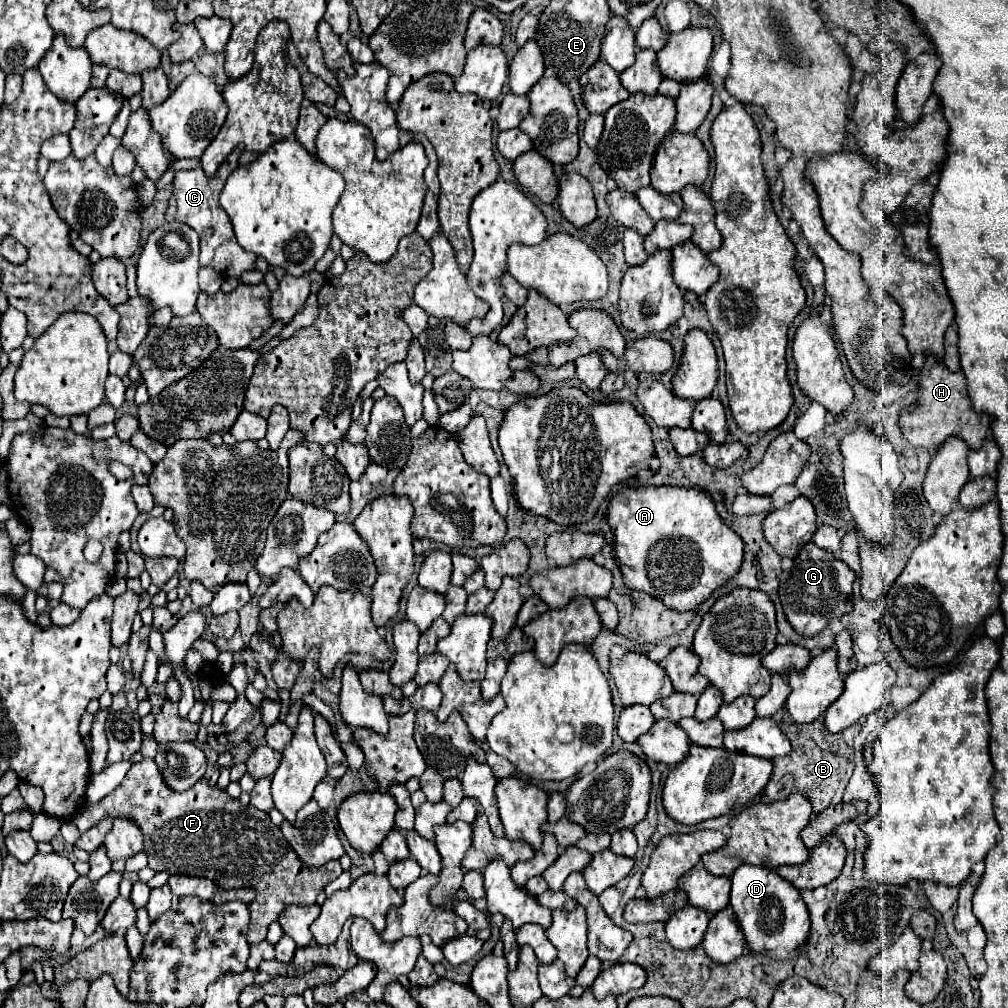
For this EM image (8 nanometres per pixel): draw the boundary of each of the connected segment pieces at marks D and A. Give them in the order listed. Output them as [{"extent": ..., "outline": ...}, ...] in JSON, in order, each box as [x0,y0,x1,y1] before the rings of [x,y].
[{"extent":[731,864,809,958],"outline":[[[741,864],[737,872],[731,876],[731,908],[745,932],[745,940],[755,952],[767,952],[777,958],[793,958],[797,948],[805,942],[809,934],[809,912],[807,906],[793,884],[789,880],[781,880],[775,870]]]},{"extent":[607,486,743,612],"outline":[[[623,486],[609,502],[607,522],[615,534],[613,550],[625,586],[647,592],[679,612],[695,610],[743,562],[741,536],[717,516],[713,498],[701,488]]]}]

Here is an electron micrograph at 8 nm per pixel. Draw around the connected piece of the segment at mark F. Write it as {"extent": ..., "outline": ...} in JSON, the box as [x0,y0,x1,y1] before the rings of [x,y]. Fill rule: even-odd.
{"extent":[73,758,343,942],"outline":[[[143,758],[129,768],[125,780],[109,796],[93,806],[83,806],[73,822],[79,832],[87,832],[103,816],[127,816],[143,830],[149,868],[155,872],[167,870],[169,874],[205,876],[217,882],[221,888],[253,888],[257,892],[257,900],[249,904],[249,942],[261,942],[265,940],[267,926],[279,918],[287,904],[313,904],[317,894],[331,880],[335,880],[343,868],[339,860],[323,864],[321,868],[301,864],[279,826],[271,822],[267,812],[261,812],[249,804],[245,808],[237,808],[239,814],[233,812],[229,816],[227,806],[233,804],[235,798],[231,798],[219,786],[211,786],[207,778],[201,778],[185,792],[165,788],[165,780],[161,780],[155,760]],[[227,818],[231,820],[229,824]]]}

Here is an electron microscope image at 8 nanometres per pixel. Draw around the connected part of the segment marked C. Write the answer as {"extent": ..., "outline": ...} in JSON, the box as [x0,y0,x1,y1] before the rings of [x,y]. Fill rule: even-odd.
{"extent":[165,148,257,278],"outline":[[[235,148],[227,156],[227,160],[221,164],[221,168],[215,172],[213,178],[207,178],[201,168],[177,172],[175,180],[173,180],[173,196],[169,198],[169,208],[165,212],[167,222],[173,222],[173,220],[185,222],[199,234],[199,240],[201,240],[199,262],[201,262],[201,266],[211,266],[217,272],[221,272],[221,276],[231,276],[231,278],[241,276],[241,272],[253,270],[255,258],[257,258],[257,256],[253,256],[253,252],[247,252],[245,248],[241,248],[235,242],[237,238],[233,236],[233,224],[231,224],[227,212],[219,204],[219,194],[223,192],[227,176],[239,166],[239,156],[241,156],[241,148]]]}

